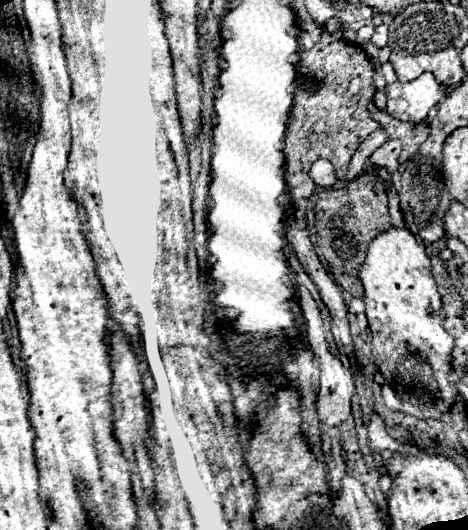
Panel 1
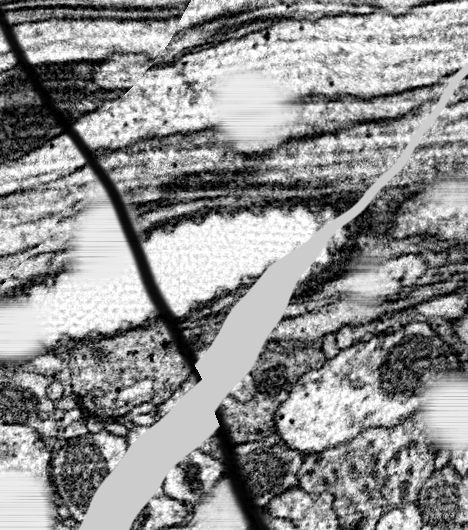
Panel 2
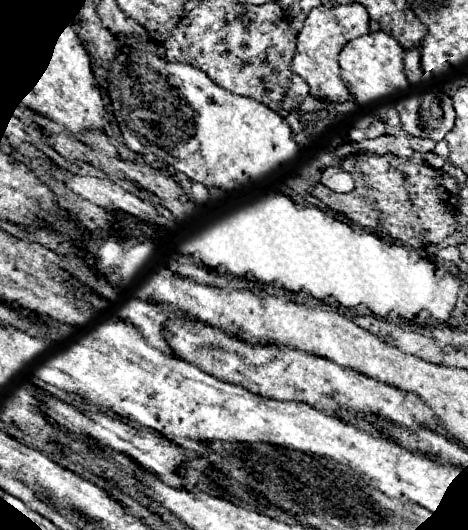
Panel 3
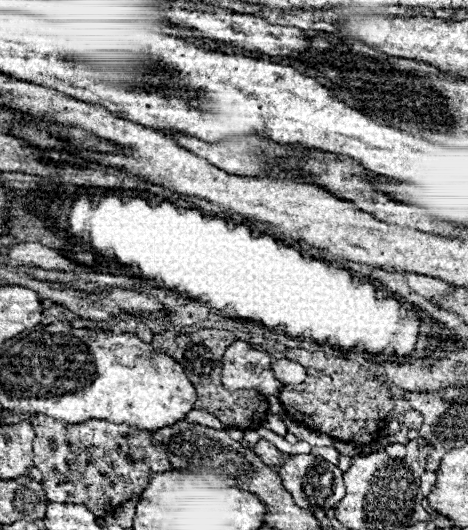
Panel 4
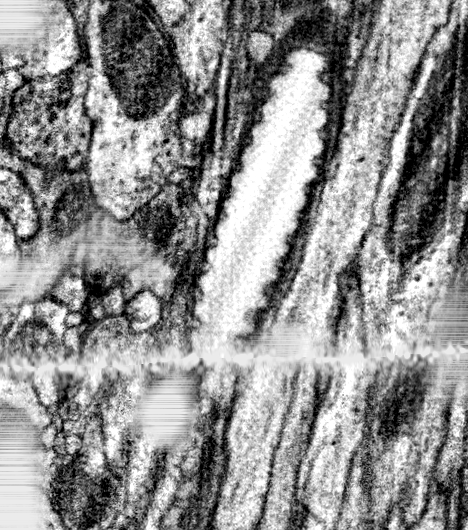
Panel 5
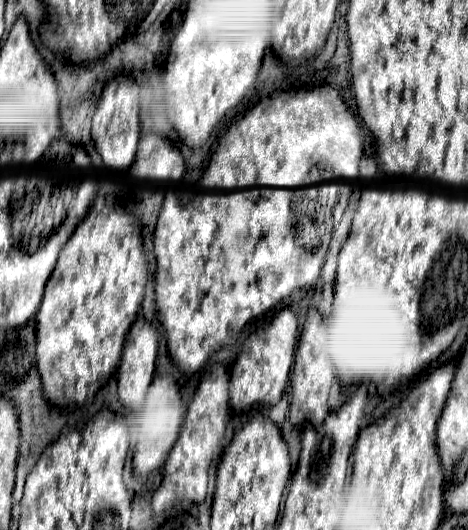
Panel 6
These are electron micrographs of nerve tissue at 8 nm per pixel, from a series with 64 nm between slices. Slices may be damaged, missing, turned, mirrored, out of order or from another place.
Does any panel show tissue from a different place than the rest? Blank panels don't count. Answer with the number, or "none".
6

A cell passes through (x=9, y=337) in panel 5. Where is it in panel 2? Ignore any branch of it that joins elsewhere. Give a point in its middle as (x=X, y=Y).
(x=191, y=474)

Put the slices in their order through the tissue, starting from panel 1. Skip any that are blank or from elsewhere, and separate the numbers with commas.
1, 2, 3, 4, 5

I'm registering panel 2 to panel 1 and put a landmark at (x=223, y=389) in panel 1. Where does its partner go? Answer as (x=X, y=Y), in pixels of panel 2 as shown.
(x=336, y=190)

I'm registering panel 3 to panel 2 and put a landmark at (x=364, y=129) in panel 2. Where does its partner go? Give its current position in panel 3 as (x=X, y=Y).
(x=51, y=311)

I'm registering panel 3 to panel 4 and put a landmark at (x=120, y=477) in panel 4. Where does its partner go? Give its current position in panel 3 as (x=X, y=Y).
(x=268, y=50)

